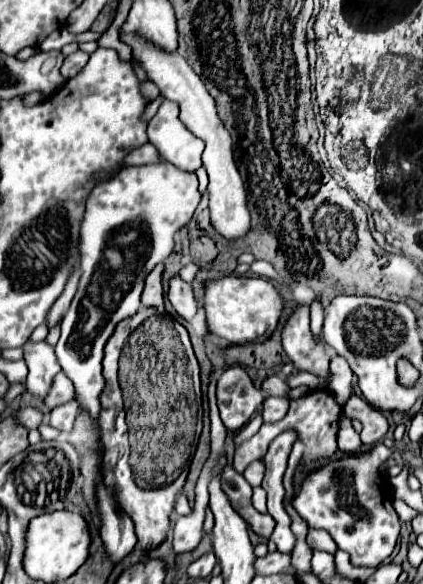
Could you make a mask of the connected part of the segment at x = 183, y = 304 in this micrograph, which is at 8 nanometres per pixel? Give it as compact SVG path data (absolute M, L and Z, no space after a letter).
M179 276L173 278L169 282L169 300L173 304L173 308L177 310L179 316L183 316L185 320L193 318L193 314L197 314L197 300L193 296L193 288L183 282Z

